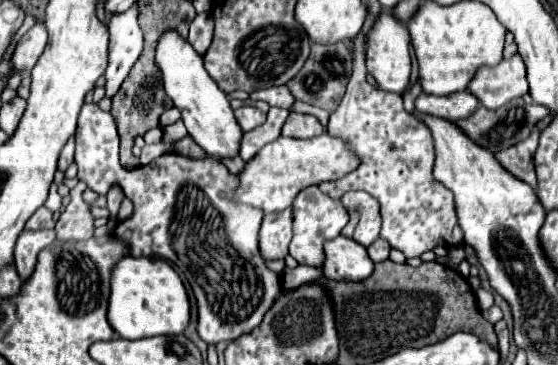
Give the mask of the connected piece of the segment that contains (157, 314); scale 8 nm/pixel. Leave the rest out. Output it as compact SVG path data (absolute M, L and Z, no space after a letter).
M123 256L111 270L107 318L111 328L127 340L181 334L189 324L189 298L181 278L167 260Z

